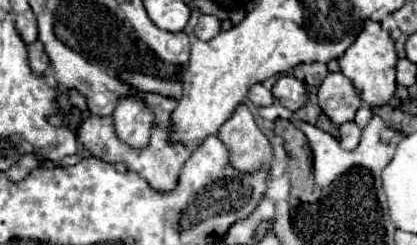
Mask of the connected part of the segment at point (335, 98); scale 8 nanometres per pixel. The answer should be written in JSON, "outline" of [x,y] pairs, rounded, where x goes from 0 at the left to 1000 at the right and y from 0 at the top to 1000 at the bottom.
{"outline":[[[787,298],[763,363],[763,420],[806,510],[844,494],[859,437],[873,429],[844,331],[820,298]]]}

